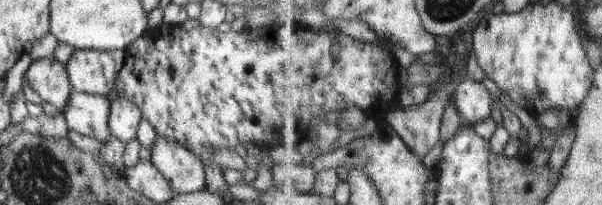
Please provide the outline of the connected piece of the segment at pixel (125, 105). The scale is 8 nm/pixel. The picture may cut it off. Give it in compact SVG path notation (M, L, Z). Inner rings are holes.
M120 97L110 103L108 125L111 135L125 143L136 138L139 123L143 118L142 110L132 101Z

